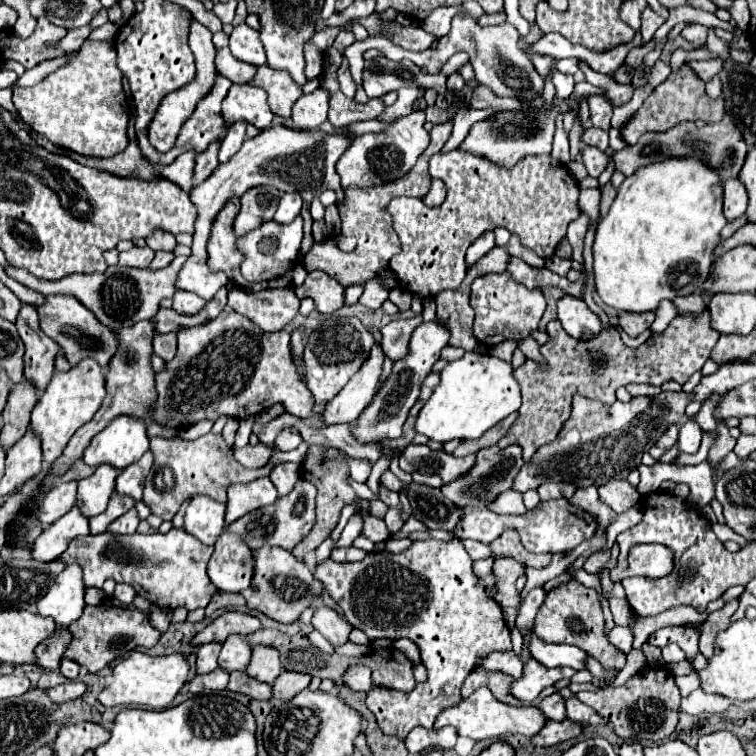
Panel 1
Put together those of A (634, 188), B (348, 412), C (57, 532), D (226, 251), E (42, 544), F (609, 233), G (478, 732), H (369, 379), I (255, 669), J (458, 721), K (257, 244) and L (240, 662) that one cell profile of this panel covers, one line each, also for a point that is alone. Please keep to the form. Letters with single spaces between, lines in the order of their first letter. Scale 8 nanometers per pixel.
A F
B H
C E
D
G J
I
K
L

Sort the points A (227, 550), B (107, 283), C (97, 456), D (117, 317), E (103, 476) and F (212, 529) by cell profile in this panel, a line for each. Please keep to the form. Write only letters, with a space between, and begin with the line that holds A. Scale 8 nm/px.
A
B D
C
E
F

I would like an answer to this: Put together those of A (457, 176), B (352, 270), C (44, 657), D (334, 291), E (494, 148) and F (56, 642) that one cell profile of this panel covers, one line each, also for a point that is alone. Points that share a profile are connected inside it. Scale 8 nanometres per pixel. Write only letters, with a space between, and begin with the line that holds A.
A
B
C F
D
E

